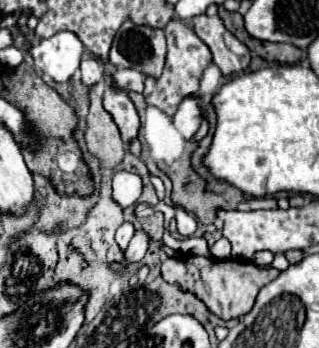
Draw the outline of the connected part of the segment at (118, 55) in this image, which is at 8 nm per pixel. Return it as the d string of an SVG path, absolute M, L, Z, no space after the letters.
M125 21L113 39L109 61L115 67L129 67L147 77L159 77L165 65L163 29L137 27Z

